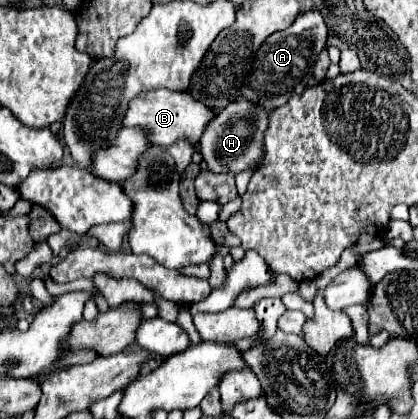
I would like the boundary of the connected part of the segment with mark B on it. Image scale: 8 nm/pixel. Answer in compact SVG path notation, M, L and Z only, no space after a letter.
M162 87L162 89L152 89L152 91L138 93L128 103L122 125L142 129L142 133L148 133L148 141L156 143L156 145L170 147L180 137L186 137L194 145L198 145L200 133L204 131L204 125L208 125L208 121L212 117L214 117L214 113L210 109L204 109L204 105L200 105L200 101L192 101L192 97L188 97L188 93L170 91L170 89Z

